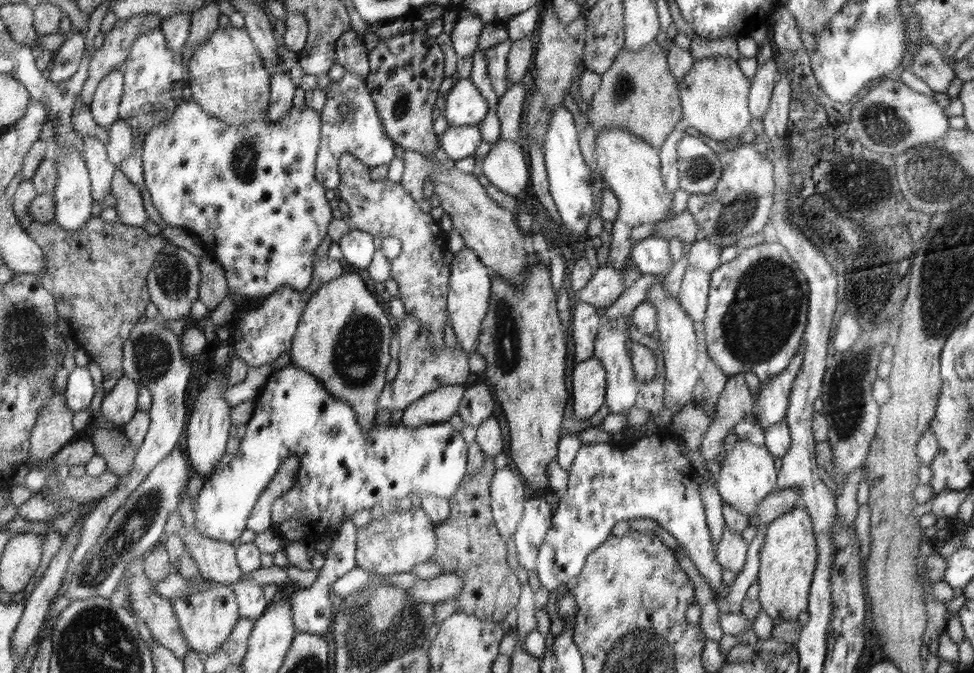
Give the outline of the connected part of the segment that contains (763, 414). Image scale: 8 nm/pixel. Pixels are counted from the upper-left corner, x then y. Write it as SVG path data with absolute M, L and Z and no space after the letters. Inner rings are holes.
M796 354L779 376L762 381L757 393L758 412L755 422L765 431L767 426L784 420L789 403L790 389L803 361L803 354Z

